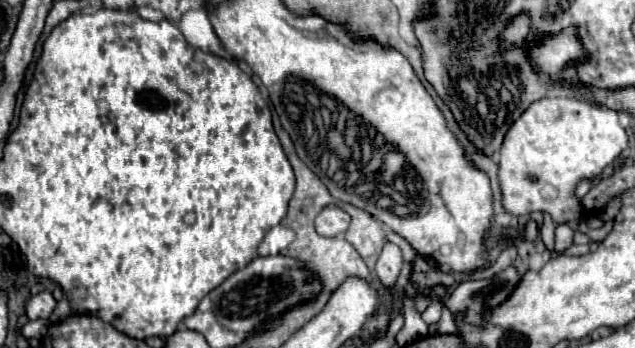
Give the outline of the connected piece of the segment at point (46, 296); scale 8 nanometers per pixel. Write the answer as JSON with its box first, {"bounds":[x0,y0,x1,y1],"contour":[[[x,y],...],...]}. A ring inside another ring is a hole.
{"bounds":[25,290,57,320],"contour":[[[45,290],[45,292],[39,292],[27,300],[25,312],[27,312],[29,320],[39,320],[39,318],[47,320],[53,314],[55,306],[57,306],[57,300],[53,298],[51,292]]]}

